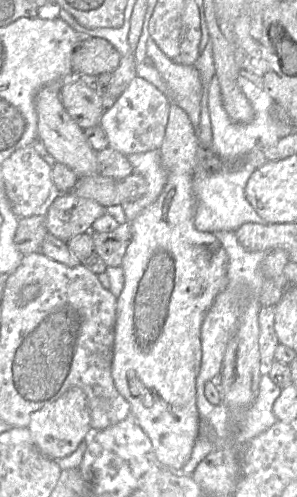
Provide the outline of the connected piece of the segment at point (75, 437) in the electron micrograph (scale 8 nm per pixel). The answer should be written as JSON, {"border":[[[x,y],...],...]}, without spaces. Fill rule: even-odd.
{"border":[[[73,387],[54,402],[32,413],[28,430],[42,453],[60,459],[73,453],[83,440],[89,439],[93,432],[90,421],[86,395],[82,389]]]}

